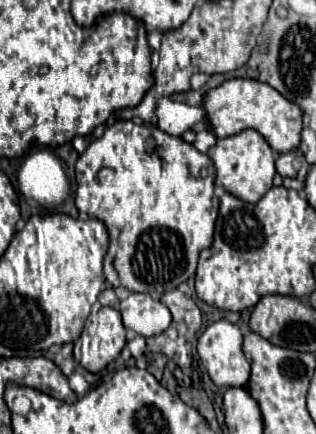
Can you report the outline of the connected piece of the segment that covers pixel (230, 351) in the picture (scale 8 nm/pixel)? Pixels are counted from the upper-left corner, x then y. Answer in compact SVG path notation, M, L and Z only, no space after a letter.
M217 320L198 338L197 353L209 378L217 386L245 386L249 378L249 362L241 350L239 326Z

